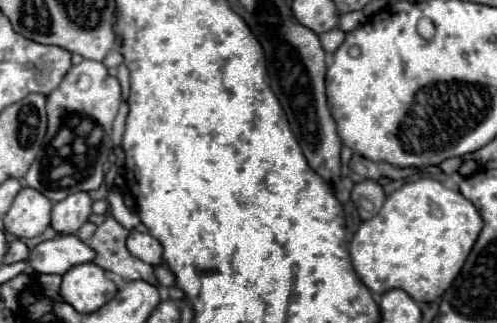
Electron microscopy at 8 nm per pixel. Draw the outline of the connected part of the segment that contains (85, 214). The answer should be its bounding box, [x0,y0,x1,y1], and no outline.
[51,193,91,235]

